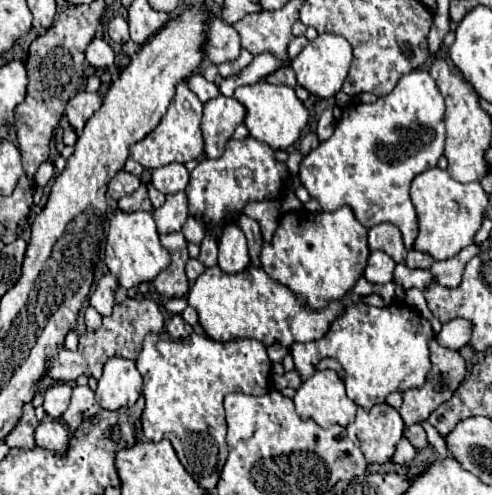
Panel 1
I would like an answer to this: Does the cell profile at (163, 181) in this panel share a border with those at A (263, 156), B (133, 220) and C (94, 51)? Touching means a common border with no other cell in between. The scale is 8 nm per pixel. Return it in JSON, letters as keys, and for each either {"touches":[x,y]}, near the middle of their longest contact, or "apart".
{"A":{"touches":[188,182]},"B":"apart","C":"apart"}

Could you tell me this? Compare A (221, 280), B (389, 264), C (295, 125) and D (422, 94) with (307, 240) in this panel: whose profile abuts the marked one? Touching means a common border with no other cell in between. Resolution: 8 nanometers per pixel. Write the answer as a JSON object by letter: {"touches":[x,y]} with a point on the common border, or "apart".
{"A":{"touches":[293,293]},"B":{"touches":[366,263]},"C":"apart","D":{"touches":[352,211]}}

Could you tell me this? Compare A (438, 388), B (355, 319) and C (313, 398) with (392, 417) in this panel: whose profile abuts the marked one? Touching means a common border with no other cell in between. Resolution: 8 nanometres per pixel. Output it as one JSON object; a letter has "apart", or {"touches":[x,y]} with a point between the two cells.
{"A":{"touches":[401,417]},"B":{"touches":[371,407]},"C":{"touches":[354,418]}}

